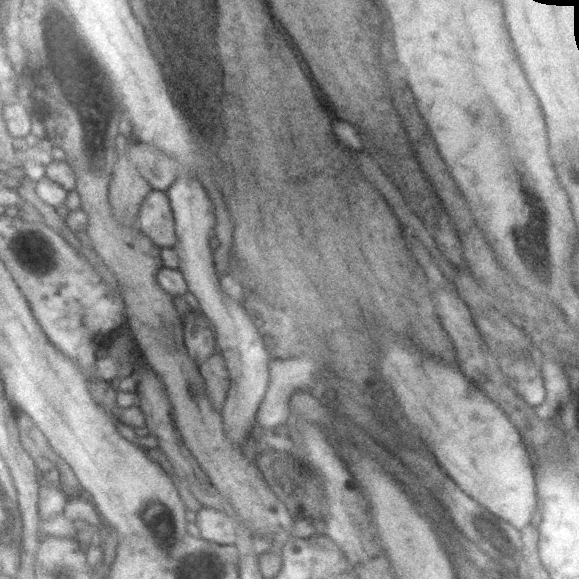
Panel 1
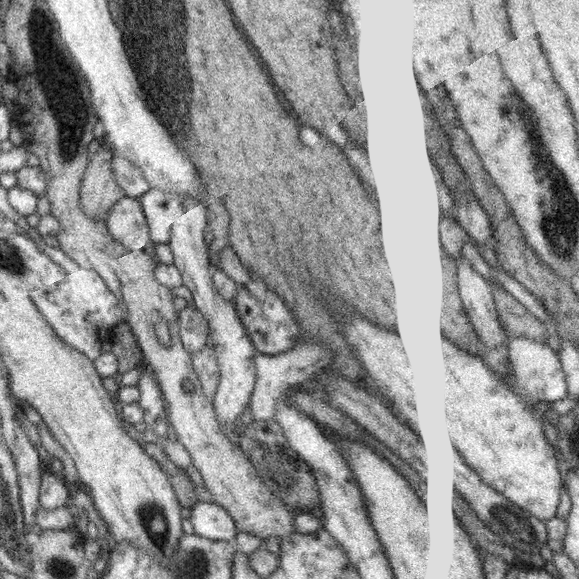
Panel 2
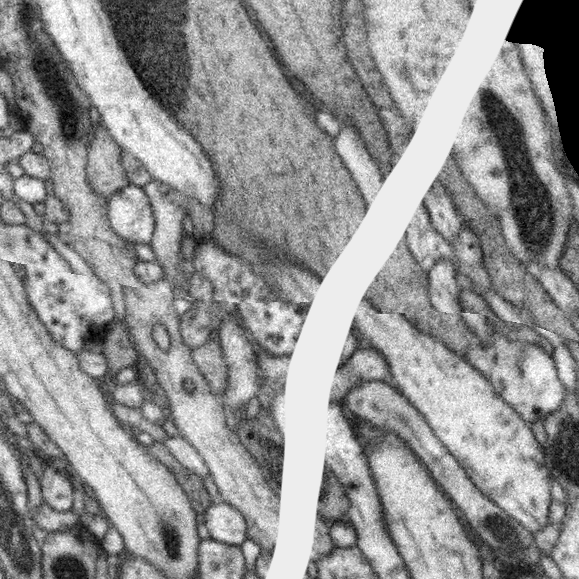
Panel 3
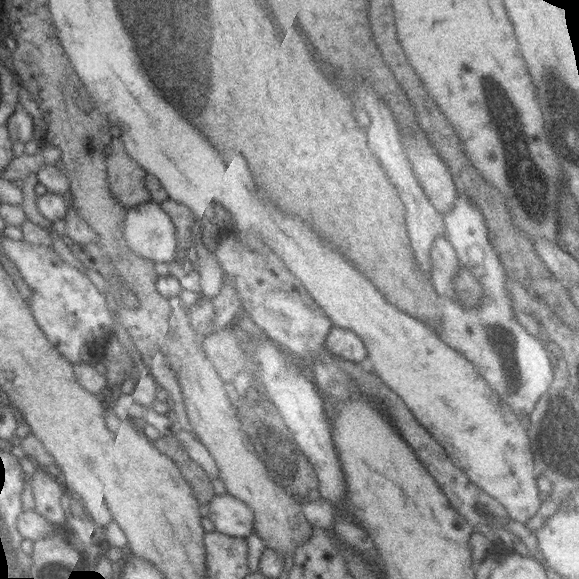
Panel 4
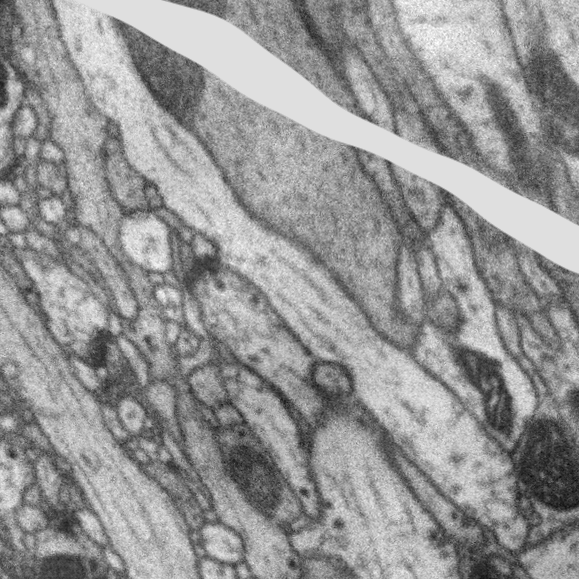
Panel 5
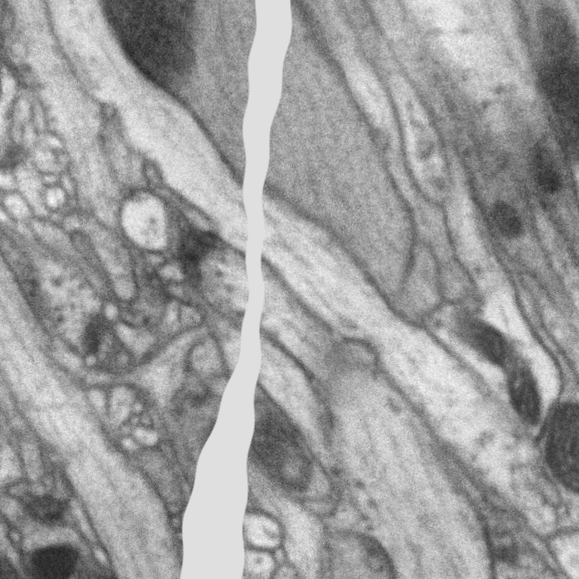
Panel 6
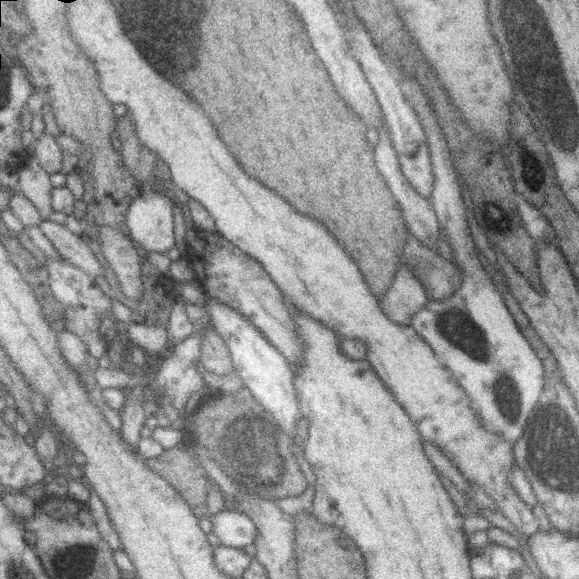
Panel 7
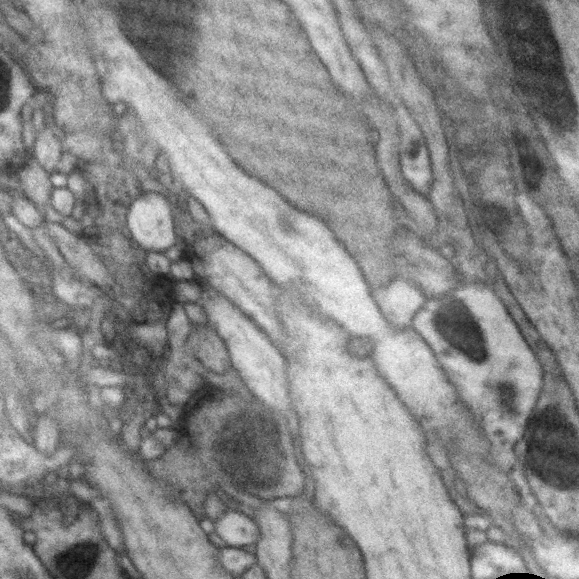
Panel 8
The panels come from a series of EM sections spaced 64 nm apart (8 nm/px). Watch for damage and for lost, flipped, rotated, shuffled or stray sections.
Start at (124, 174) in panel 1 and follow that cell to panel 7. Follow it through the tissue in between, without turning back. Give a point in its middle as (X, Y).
(141, 162)

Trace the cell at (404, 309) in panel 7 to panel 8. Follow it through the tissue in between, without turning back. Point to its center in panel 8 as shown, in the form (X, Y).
(398, 301)

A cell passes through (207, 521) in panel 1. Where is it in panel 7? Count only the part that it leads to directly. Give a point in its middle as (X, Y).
(234, 529)

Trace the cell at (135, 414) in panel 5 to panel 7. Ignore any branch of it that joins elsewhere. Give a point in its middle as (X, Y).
(133, 418)

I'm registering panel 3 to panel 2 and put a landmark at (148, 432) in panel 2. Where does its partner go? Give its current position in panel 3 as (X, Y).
(150, 434)

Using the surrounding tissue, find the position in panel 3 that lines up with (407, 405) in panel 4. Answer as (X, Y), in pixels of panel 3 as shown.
(428, 423)

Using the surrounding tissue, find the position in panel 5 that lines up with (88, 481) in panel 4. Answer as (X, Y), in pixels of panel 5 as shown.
(90, 477)

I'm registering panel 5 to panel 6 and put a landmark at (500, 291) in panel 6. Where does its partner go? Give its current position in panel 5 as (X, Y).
(479, 310)

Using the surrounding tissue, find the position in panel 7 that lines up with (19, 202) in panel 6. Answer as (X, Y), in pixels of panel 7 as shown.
(24, 202)

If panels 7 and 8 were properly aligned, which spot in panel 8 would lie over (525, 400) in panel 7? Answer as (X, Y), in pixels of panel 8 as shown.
(525, 400)

